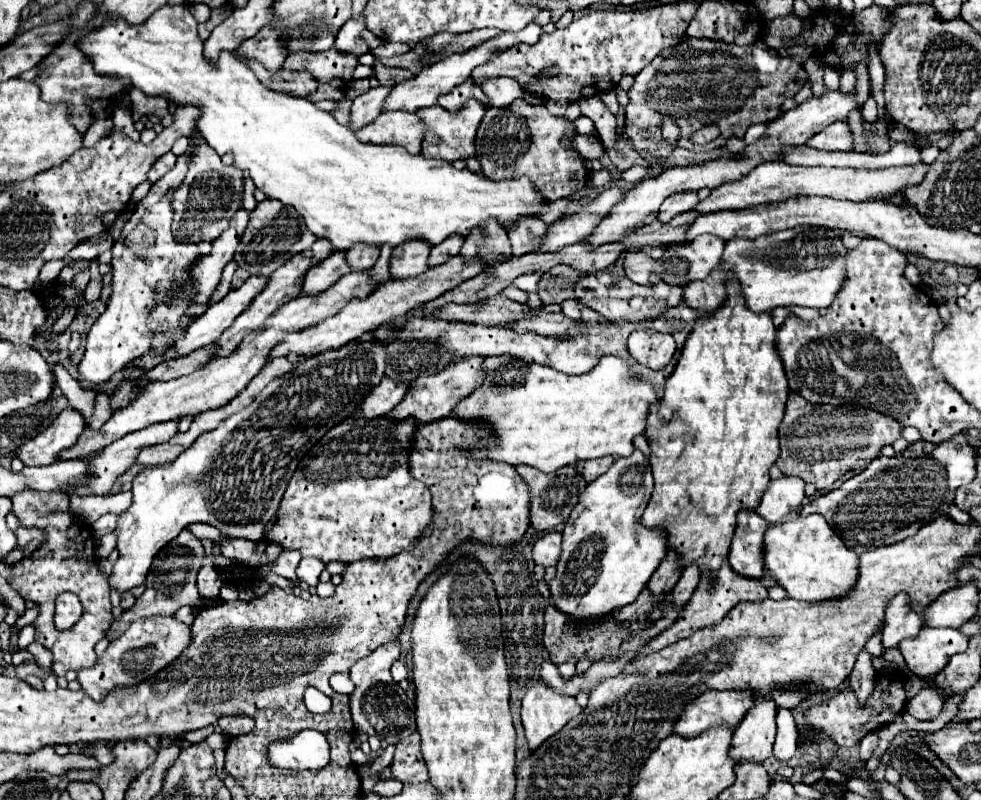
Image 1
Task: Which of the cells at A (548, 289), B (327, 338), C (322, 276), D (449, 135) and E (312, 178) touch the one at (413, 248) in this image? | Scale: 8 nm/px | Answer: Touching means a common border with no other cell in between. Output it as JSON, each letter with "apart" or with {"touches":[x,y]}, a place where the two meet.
{"A":"apart","B":{"touches":[409,277]},"C":"apart","D":"apart","E":{"touches":[412,239]}}

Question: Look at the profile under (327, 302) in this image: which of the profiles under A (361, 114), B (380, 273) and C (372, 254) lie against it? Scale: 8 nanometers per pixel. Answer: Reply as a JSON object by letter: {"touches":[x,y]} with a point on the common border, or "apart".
{"A":"apart","B":{"touches":[371,279]},"C":{"touches":[360,270]}}

